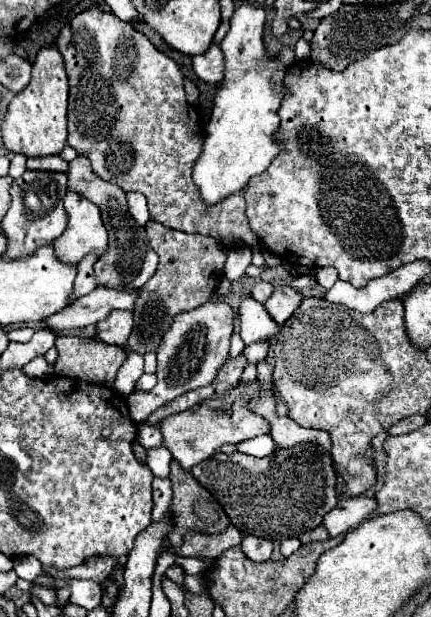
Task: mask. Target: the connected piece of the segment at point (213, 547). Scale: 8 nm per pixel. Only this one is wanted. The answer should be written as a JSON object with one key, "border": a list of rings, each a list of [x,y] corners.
{"border":[[[228,525],[222,533],[198,533],[198,531],[188,531],[184,535],[184,543],[182,543],[182,549],[174,549],[172,545],[170,547],[164,547],[164,551],[178,551],[178,555],[184,555],[184,557],[196,557],[196,559],[216,559],[220,557],[226,549],[238,545],[240,537],[244,537],[236,527]]]}

